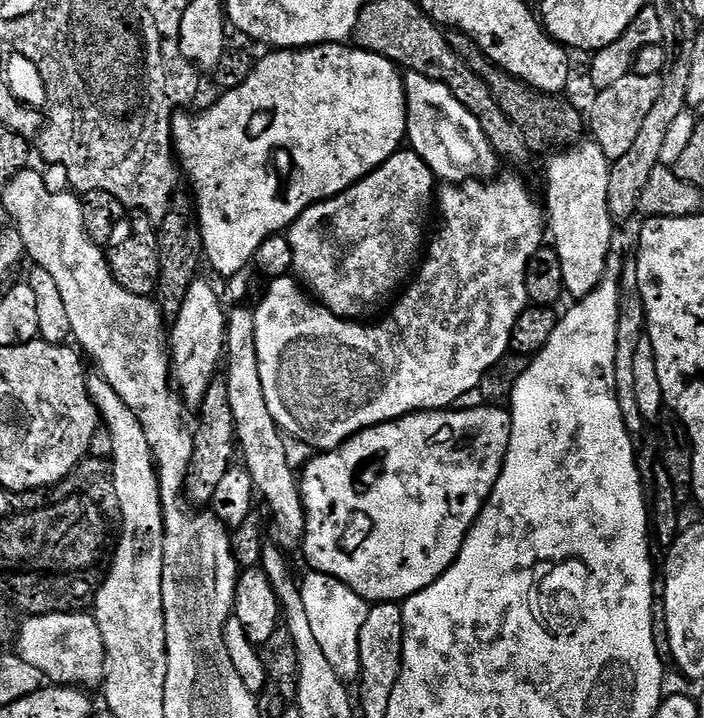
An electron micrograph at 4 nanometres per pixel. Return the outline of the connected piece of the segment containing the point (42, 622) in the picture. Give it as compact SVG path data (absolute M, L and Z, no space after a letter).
M84 610L28 616L20 628L15 651L56 686L83 686L92 690L104 678L104 639L95 615Z

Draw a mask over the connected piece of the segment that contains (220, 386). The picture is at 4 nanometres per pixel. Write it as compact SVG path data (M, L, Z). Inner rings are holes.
M213 379L198 412L200 412L200 425L195 425L192 434L192 461L188 467L188 476L184 480L184 491L189 501L197 500L200 506L208 506L214 498L214 490L218 490L218 482L222 482L222 474L226 474L229 468L233 467L232 455L236 456L238 452L227 379Z

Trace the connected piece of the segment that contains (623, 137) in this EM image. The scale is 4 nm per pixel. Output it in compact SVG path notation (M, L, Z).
M630 74L619 82L614 82L614 86L599 89L595 93L592 109L586 116L586 124L591 139L596 141L608 161L622 158L622 154L630 150L634 138L638 138L638 130L642 130L642 122L646 122L646 114L650 114L654 101L658 99L658 90L662 90L660 76L640 77Z

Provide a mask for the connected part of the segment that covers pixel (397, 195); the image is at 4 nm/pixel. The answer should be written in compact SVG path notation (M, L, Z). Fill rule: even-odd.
M401 150L342 194L307 208L286 232L294 254L292 266L295 275L303 281L307 291L335 316L353 322L363 321L363 316L378 311L384 303L387 305L417 271L426 248L424 227L428 224L428 207L431 204L433 207L437 184L430 166L422 162L417 152Z

